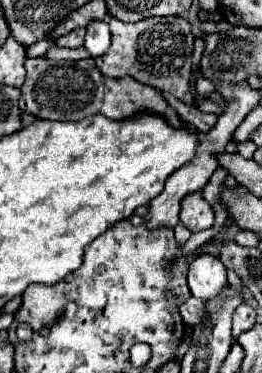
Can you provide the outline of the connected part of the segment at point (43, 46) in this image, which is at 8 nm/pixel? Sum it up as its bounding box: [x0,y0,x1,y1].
[26,39,55,58]

